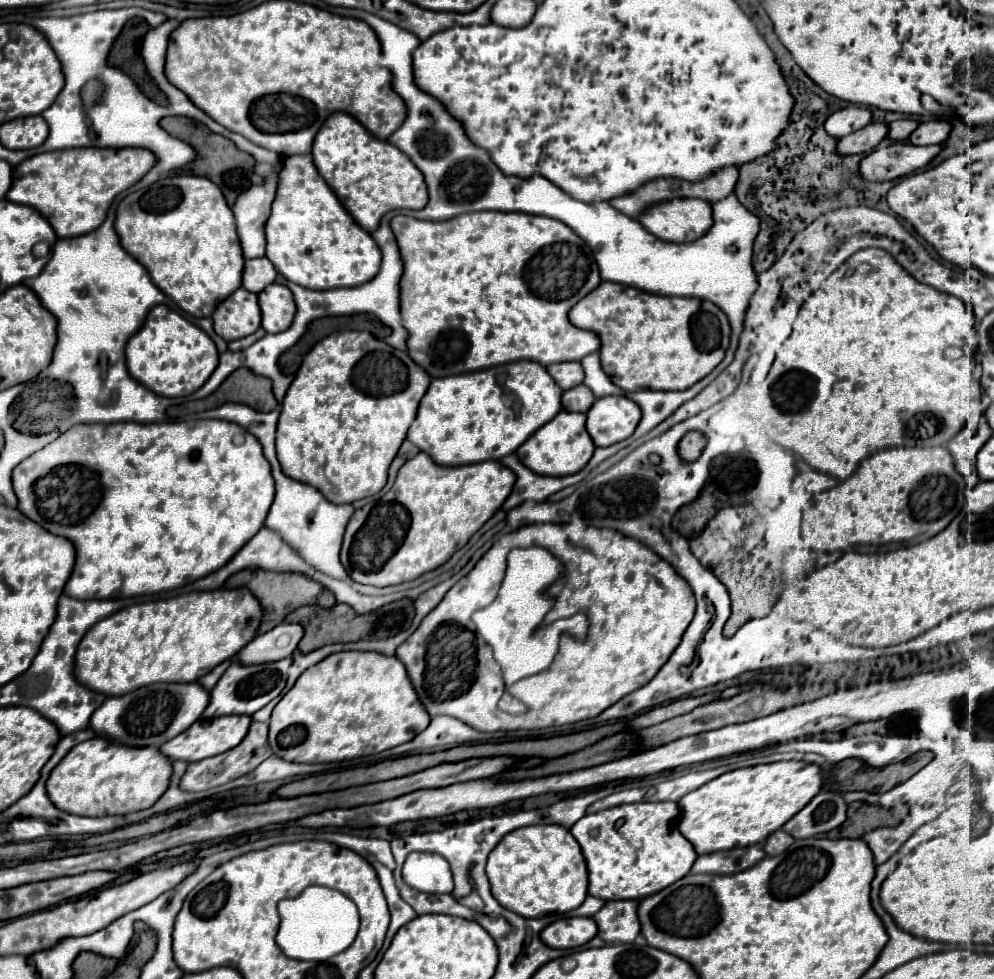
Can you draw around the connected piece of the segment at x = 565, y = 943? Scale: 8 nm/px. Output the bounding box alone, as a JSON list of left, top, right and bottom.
[540,917,596,949]

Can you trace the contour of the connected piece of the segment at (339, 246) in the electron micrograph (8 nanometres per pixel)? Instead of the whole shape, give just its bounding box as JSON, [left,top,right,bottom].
[266,155,380,289]

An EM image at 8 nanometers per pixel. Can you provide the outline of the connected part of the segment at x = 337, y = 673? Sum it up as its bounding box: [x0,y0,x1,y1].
[270,651,430,763]

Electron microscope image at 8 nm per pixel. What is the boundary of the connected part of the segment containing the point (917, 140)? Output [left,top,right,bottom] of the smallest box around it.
[908,119,952,145]

